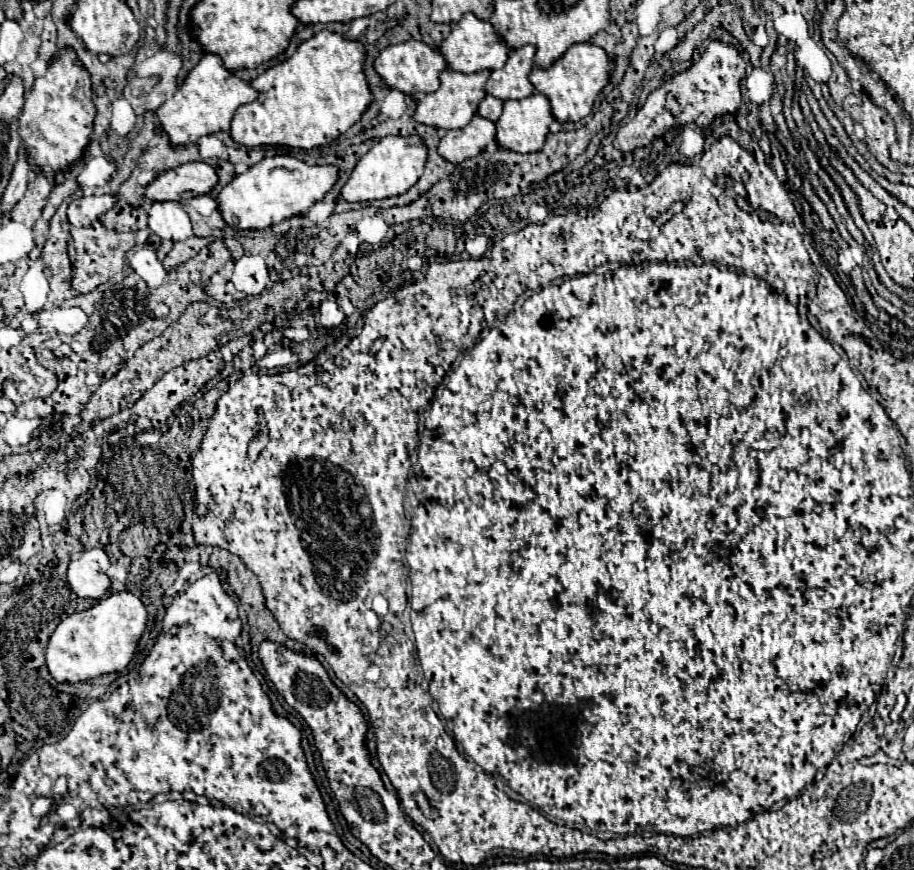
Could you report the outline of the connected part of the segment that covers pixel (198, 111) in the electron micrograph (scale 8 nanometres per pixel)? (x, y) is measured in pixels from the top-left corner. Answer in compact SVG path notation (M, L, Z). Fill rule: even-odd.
M206 53L202 61L188 73L182 87L158 107L156 115L158 115L160 127L170 135L170 141L174 145L190 145L204 135L228 131L236 109L244 103L254 101L256 97L258 97L258 91L254 91L254 87L248 81L228 71L218 55Z

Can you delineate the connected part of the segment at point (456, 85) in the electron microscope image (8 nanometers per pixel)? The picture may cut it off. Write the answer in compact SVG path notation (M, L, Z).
M444 71L440 75L440 87L434 93L422 95L418 97L418 107L416 107L416 115L414 119L418 123L424 125L432 125L438 129L458 129L458 127L466 127L470 123L470 119L476 115L480 101L486 97L486 79L490 77L490 71L476 71L476 73L460 73L460 71Z

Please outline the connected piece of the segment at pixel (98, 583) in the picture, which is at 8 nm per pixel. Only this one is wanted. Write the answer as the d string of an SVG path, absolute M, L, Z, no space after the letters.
M90 549L70 561L68 585L78 597L102 599L110 589L108 555L102 549Z

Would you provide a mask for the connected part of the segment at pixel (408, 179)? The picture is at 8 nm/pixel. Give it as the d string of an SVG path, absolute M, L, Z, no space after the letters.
M388 135L382 137L374 147L358 161L352 177L342 187L342 199L346 201L374 201L406 193L422 175L428 159L426 143L418 135Z

